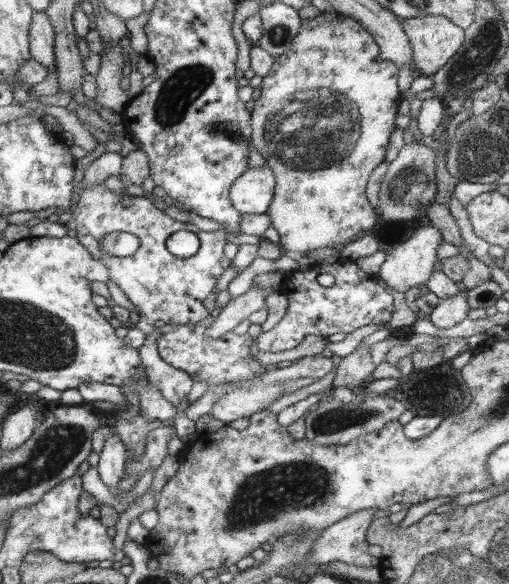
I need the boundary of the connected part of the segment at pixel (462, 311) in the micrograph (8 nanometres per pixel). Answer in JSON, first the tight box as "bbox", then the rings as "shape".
{"bbox":[430,291,471,329],"shape":[[[467,291],[458,295],[440,299],[436,308],[430,313],[430,321],[440,329],[450,328],[466,319],[471,306],[467,301]]]}

